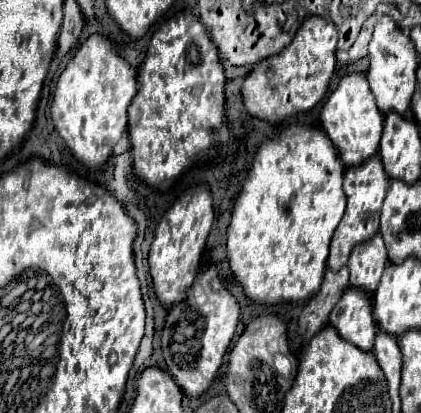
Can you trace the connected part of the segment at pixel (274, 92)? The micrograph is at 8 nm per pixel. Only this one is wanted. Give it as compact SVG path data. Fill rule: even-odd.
M310 16L296 32L290 46L286 46L280 54L258 62L248 74L242 86L246 110L260 120L278 124L288 116L302 114L314 108L324 98L334 74L336 42L338 34L332 22L322 16Z

